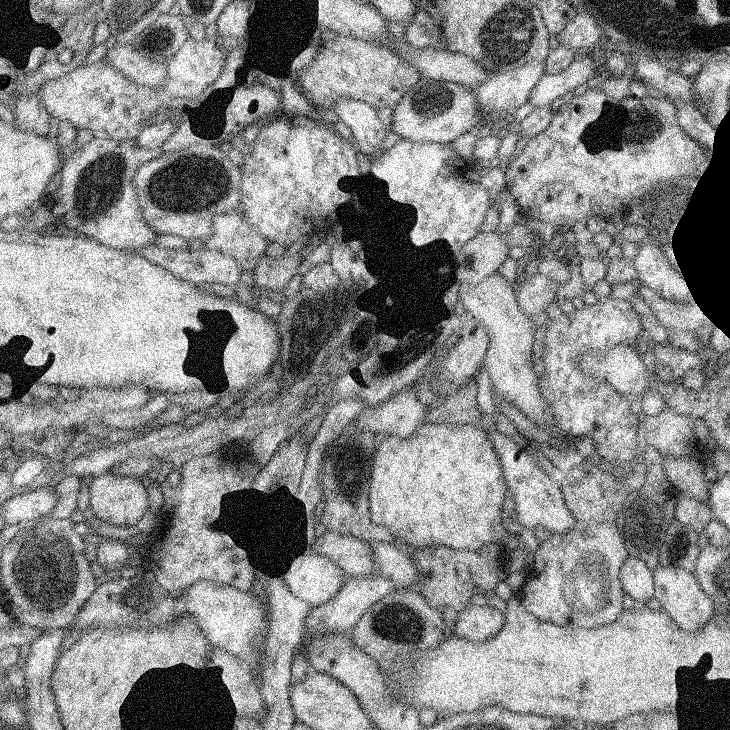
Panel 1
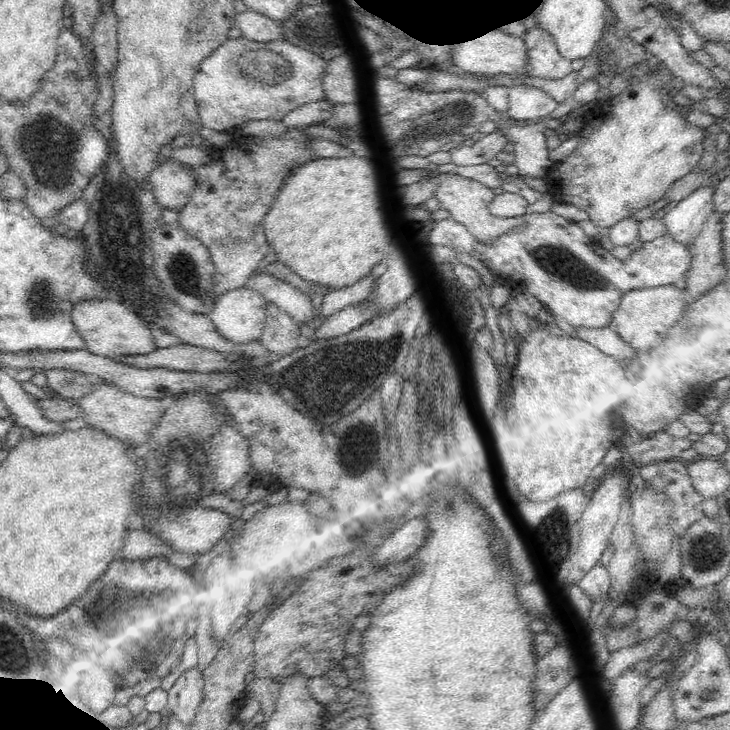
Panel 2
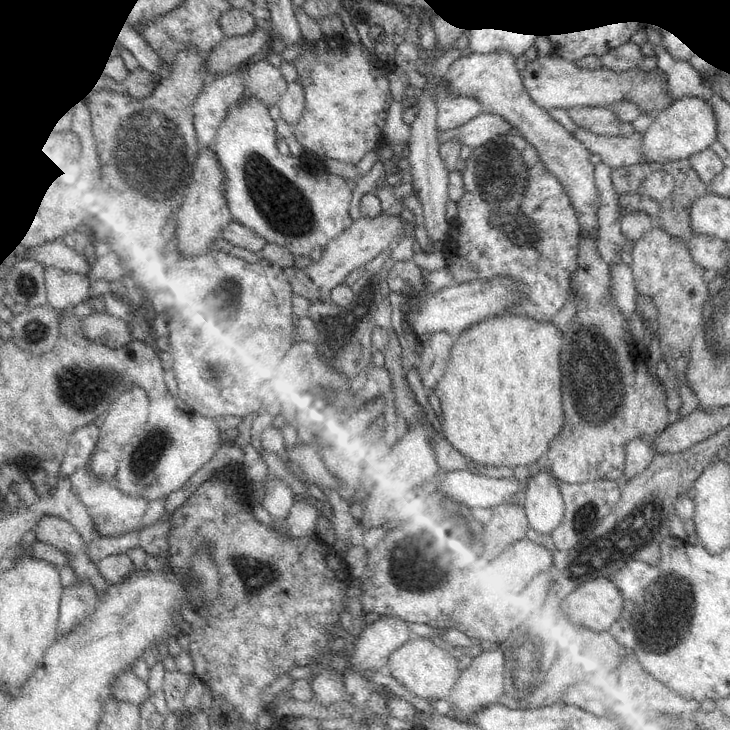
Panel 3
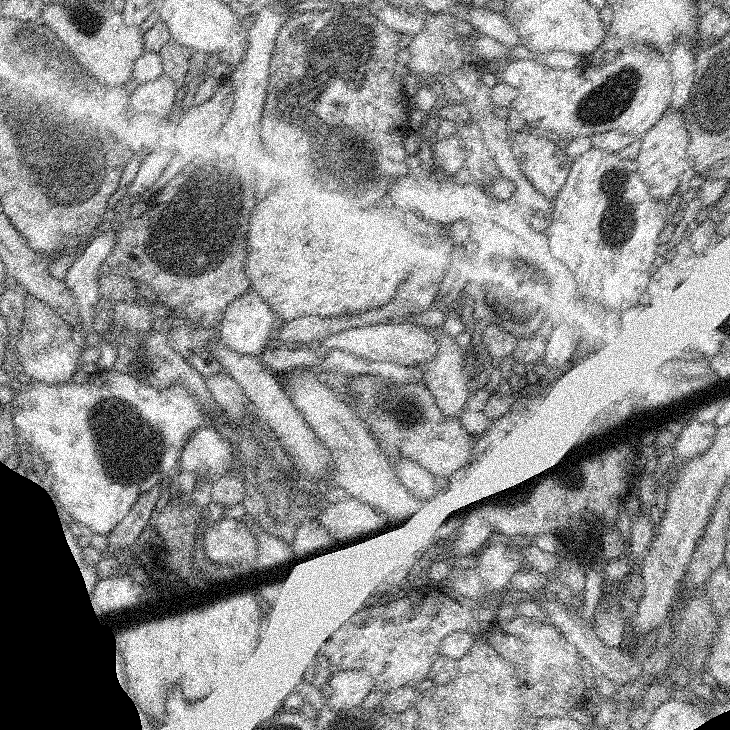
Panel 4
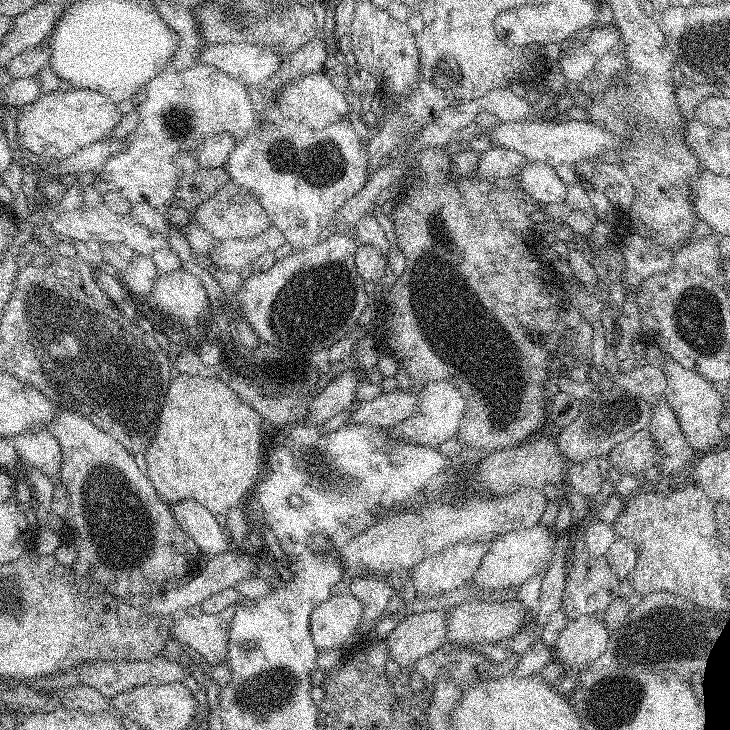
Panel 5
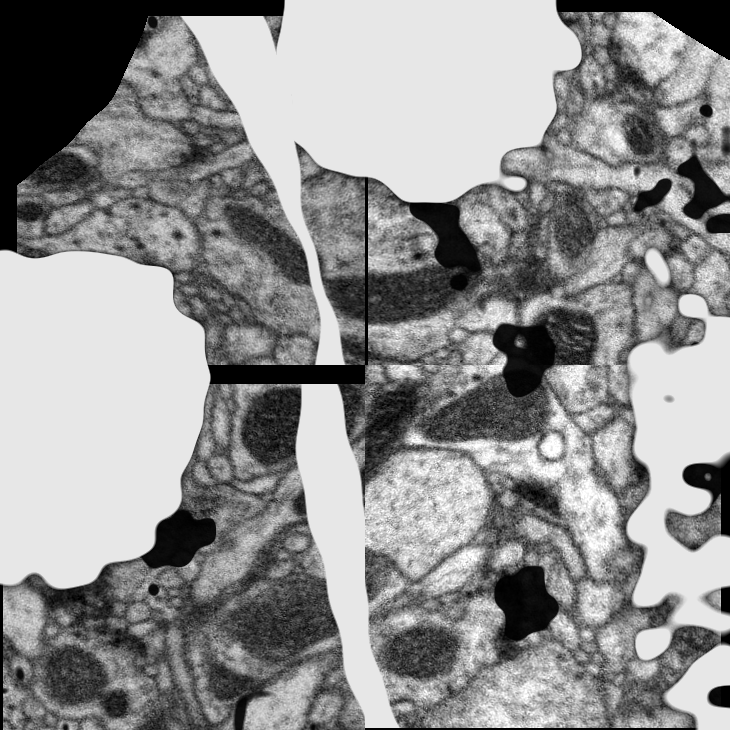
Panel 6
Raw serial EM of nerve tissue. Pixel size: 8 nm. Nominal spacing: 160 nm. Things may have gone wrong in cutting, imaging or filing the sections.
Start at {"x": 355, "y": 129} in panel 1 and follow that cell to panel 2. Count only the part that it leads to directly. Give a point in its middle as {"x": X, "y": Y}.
{"x": 607, "y": 341}

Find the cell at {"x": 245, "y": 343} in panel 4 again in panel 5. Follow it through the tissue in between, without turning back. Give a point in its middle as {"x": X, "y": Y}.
{"x": 200, "y": 524}

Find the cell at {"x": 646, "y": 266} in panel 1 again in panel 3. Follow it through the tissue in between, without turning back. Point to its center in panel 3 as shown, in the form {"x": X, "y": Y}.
{"x": 555, "y": 84}

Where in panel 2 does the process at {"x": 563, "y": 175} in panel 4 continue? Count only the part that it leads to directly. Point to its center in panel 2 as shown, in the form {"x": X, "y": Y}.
{"x": 465, "y": 197}

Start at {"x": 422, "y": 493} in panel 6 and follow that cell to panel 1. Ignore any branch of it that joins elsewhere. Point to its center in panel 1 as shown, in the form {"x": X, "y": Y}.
{"x": 443, "y": 486}

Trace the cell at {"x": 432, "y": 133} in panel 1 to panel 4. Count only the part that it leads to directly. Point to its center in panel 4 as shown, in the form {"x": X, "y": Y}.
{"x": 660, "y": 156}

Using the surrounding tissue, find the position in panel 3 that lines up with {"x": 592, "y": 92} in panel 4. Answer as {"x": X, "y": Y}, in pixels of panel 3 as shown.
{"x": 289, "y": 188}

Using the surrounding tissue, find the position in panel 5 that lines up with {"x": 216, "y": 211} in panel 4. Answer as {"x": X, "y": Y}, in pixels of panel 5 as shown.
{"x": 123, "y": 499}

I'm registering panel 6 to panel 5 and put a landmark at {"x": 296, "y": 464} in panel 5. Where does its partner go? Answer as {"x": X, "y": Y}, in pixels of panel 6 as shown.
{"x": 479, "y": 425}

